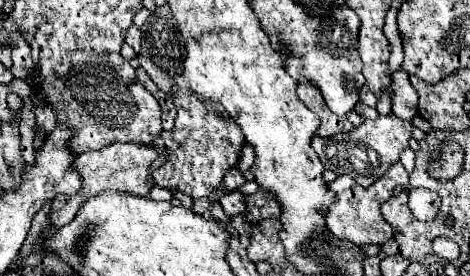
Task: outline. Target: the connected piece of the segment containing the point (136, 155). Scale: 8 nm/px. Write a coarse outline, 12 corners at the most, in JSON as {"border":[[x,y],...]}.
{"border":[[113,142],[79,154],[83,188],[55,198],[61,228],[105,190],[149,196],[155,146]]}

